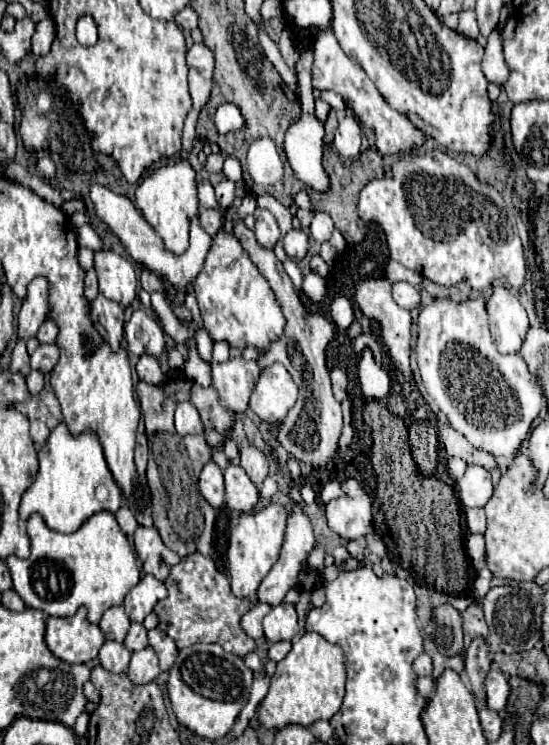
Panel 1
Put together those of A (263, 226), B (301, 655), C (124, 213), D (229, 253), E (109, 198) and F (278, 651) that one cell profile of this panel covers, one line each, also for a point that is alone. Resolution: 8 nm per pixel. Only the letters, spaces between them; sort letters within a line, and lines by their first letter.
A
B
C E
D
F

